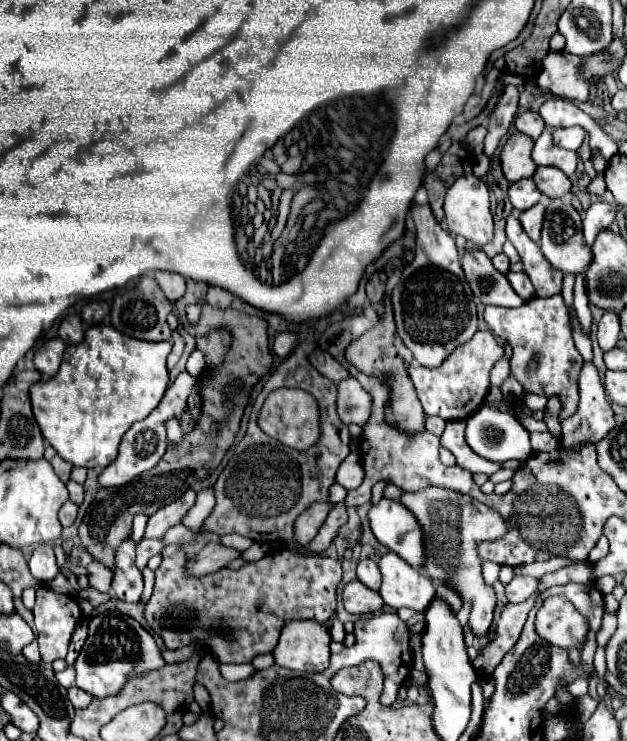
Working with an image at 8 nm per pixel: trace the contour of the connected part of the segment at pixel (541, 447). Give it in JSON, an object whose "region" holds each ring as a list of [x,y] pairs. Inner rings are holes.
{"region":[[[544,431],[544,433],[530,433],[530,439],[532,439],[532,449],[538,453],[538,451],[554,451],[558,447],[558,437],[554,437],[552,433]]]}

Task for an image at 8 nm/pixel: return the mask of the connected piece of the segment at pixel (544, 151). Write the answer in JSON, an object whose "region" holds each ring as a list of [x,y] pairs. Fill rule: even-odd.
{"region":[[[544,129],[544,133],[536,139],[532,149],[532,159],[536,165],[552,165],[562,169],[566,175],[572,175],[576,171],[578,155],[576,151],[562,149],[554,143],[550,143],[550,129]]]}

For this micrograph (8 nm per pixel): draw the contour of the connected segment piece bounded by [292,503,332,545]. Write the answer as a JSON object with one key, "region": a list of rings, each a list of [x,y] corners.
{"region":[[[314,503],[310,505],[294,523],[294,541],[298,545],[308,545],[314,539],[314,533],[320,529],[320,525],[324,523],[328,511],[332,507],[328,503]]]}

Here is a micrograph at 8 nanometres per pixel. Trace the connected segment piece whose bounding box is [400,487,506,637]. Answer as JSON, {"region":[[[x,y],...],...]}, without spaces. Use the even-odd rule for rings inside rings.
{"region":[[[426,487],[416,493],[404,491],[400,497],[400,503],[412,511],[412,515],[418,519],[424,535],[424,551],[426,561],[422,565],[422,573],[430,579],[438,579],[446,585],[450,585],[462,601],[470,601],[470,629],[474,635],[484,637],[492,625],[494,619],[494,607],[496,607],[496,593],[490,585],[484,583],[482,577],[482,561],[478,557],[478,543],[492,541],[502,537],[506,533],[506,521],[490,511],[486,505],[474,501],[472,497],[466,497],[462,493],[456,493],[452,489],[442,487]],[[452,537],[452,541],[448,541]],[[440,563],[448,565],[446,569],[440,569]]]}

